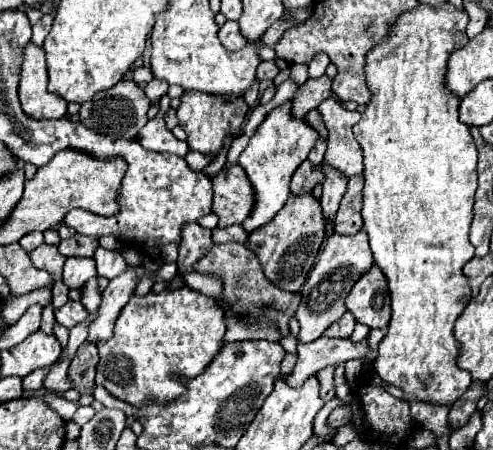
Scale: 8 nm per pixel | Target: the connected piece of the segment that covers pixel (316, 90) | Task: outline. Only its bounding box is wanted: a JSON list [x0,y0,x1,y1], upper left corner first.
[290,76,332,118]

